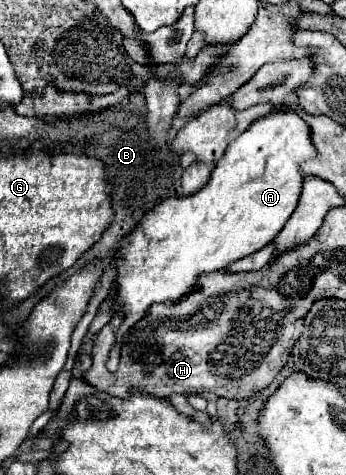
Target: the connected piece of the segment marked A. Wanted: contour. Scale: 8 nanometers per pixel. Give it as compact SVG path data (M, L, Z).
M277 110L269 116L255 120L237 140L227 146L223 158L215 164L215 170L205 188L191 196L167 198L151 212L147 212L137 230L119 244L117 250L117 300L115 306L123 306L125 320L117 332L117 340L141 320L153 302L179 300L195 288L197 276L203 272L215 272L227 268L231 262L245 258L267 246L293 214L303 188L301 164L317 158L317 150L311 142L311 128L293 110Z

